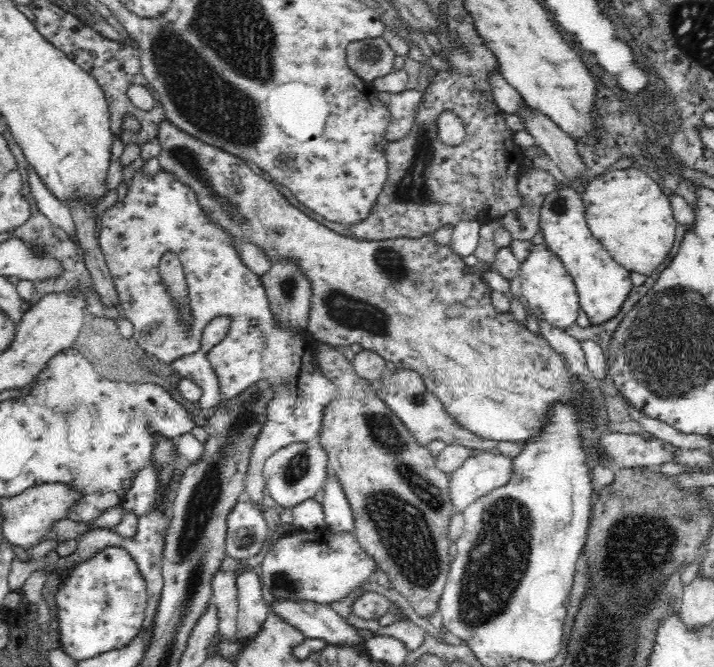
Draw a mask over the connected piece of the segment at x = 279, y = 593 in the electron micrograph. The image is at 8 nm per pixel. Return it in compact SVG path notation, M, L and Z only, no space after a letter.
M326 526L314 531L280 537L270 546L261 562L261 583L276 599L335 603L358 590L377 570L352 533L336 535Z

